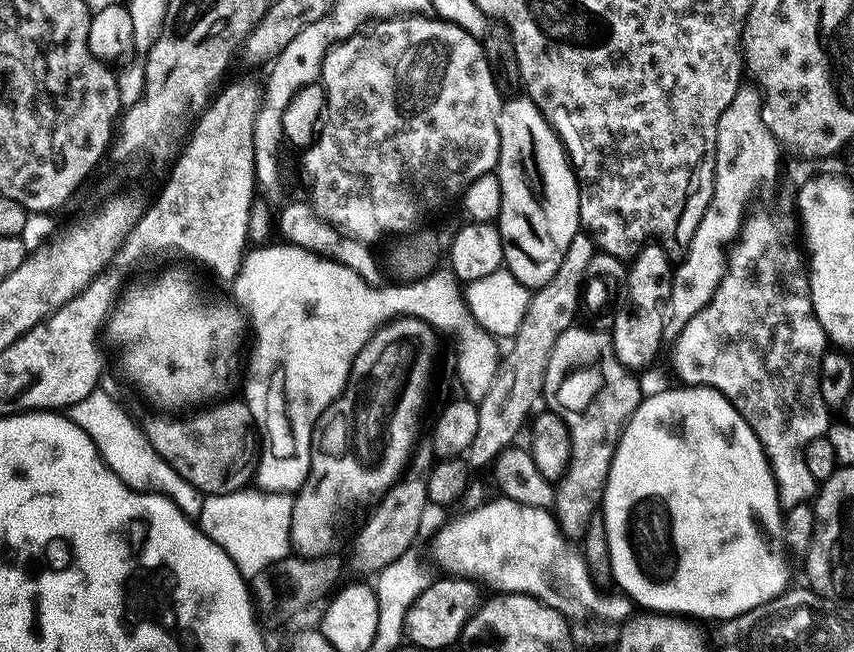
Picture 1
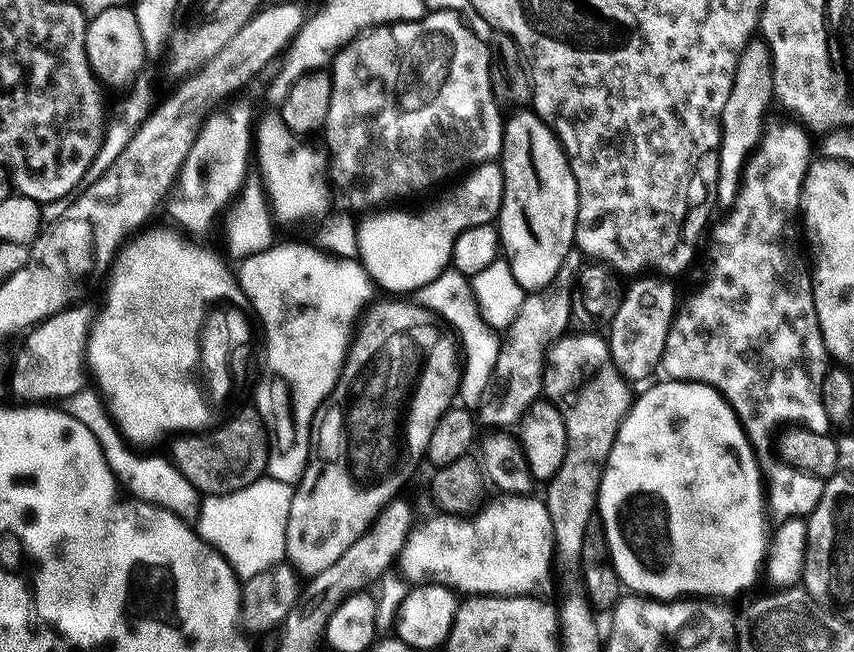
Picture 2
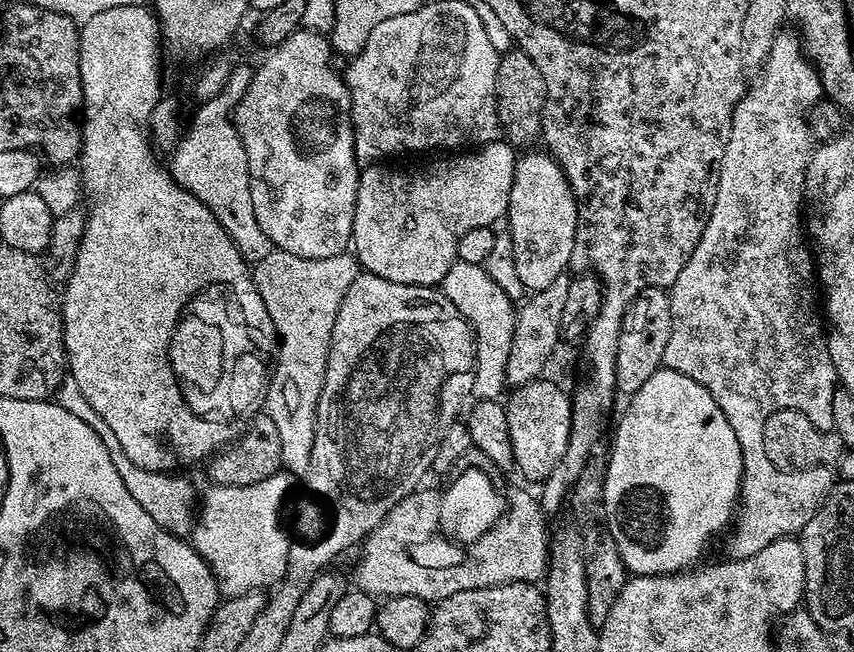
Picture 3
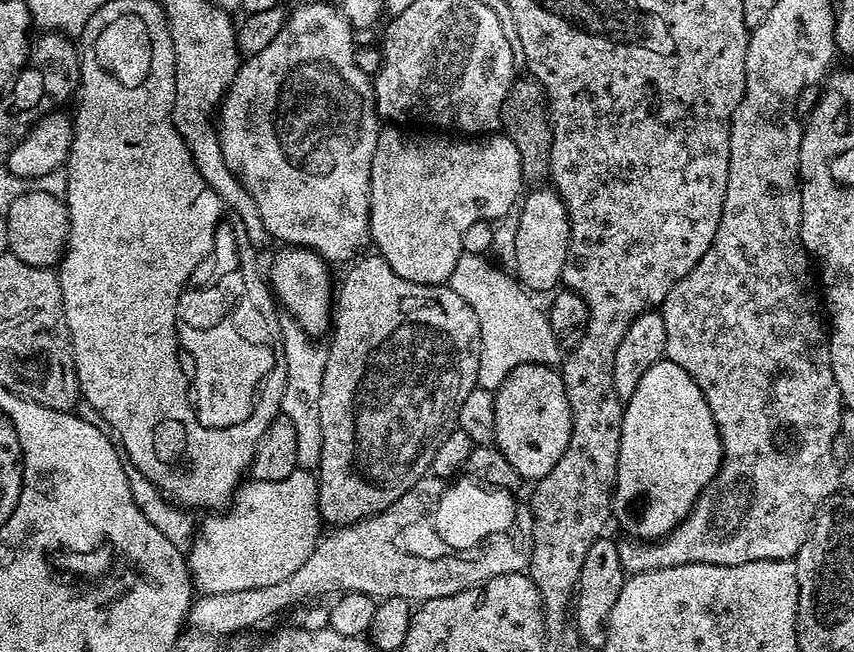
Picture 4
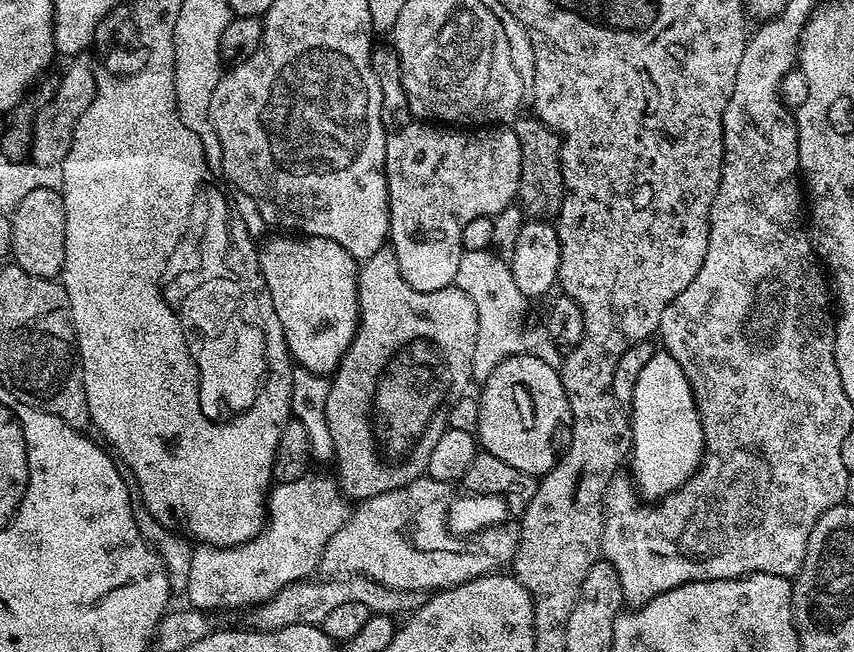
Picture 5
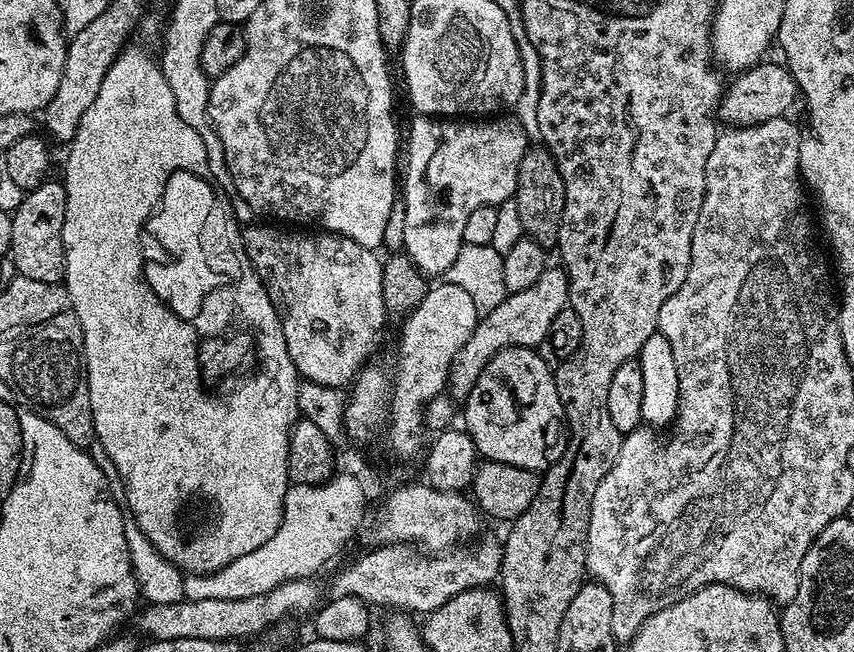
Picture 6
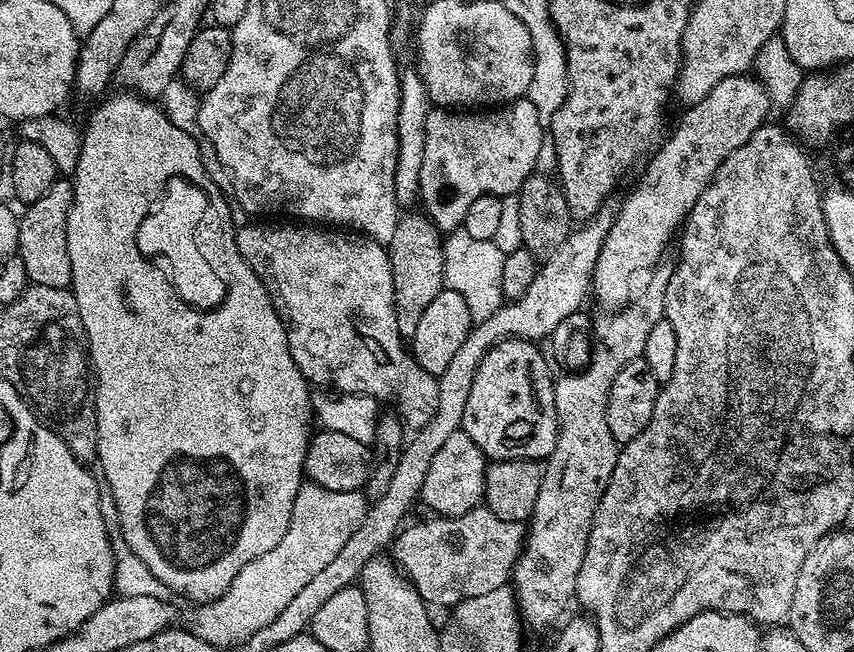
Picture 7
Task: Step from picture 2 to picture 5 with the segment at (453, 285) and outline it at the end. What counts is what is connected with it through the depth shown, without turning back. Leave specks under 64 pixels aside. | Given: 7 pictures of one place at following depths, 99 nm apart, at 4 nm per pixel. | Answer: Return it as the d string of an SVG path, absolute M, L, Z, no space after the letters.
M487 248L463 252L458 262L455 287L460 288L462 294L474 302L474 310L478 310L478 342L474 346L472 363L473 381L484 381L507 356L531 354L542 358L546 366L557 370L564 365L561 349L554 347L551 340L543 335L520 336L518 320L524 310L526 297L514 283L511 263L505 257Z

